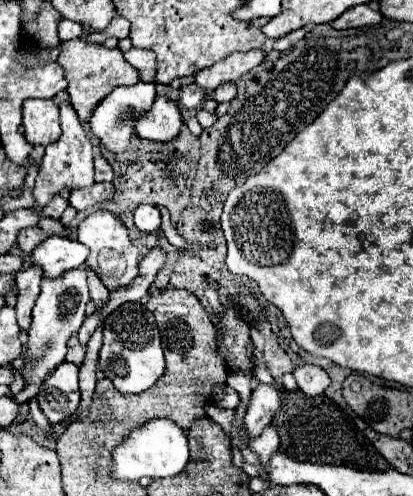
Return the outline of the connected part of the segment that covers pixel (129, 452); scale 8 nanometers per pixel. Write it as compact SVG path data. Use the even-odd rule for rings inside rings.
M152 418L136 426L128 438L114 448L114 480L140 480L140 478L168 478L182 472L188 464L186 432L170 418Z

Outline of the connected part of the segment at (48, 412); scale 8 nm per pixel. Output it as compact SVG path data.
M62 362L42 384L36 400L44 416L58 424L58 398L68 398L68 390L78 390L78 368L70 362Z

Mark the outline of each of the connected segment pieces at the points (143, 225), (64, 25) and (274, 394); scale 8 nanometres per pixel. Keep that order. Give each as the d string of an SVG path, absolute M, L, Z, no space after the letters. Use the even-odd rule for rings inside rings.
M142 204L134 210L134 224L142 232L154 232L160 226L160 212L156 206Z
M62 18L62 20L60 20L60 26L58 26L58 34L60 34L60 40L62 40L62 42L80 38L80 36L82 36L82 24Z
M258 384L252 392L252 400L244 418L244 426L246 432L250 434L250 438L256 438L262 434L264 426L268 426L272 422L272 416L276 414L276 410L282 406L282 392L280 386L274 384Z

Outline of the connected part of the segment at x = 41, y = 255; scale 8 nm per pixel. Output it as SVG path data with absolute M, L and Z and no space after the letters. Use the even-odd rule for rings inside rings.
M48 236L30 254L30 264L42 268L44 278L58 278L68 270L80 268L86 262L88 248L78 240L64 236Z

